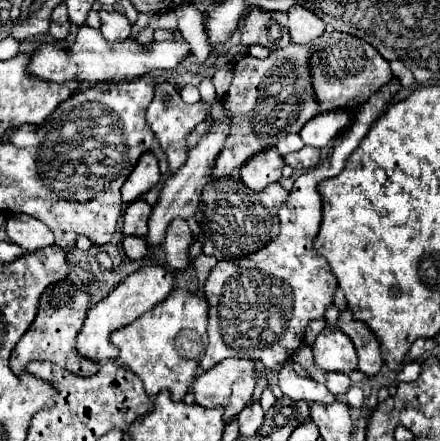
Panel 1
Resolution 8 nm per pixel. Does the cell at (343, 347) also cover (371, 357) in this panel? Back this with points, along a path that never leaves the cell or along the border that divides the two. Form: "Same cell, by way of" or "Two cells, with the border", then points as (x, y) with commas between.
Two cells, with the border (337, 328), (340, 328), (346, 335), (348, 335), (348, 337), (352, 340), (352, 343), (354, 343), (359, 359), (358, 370)

